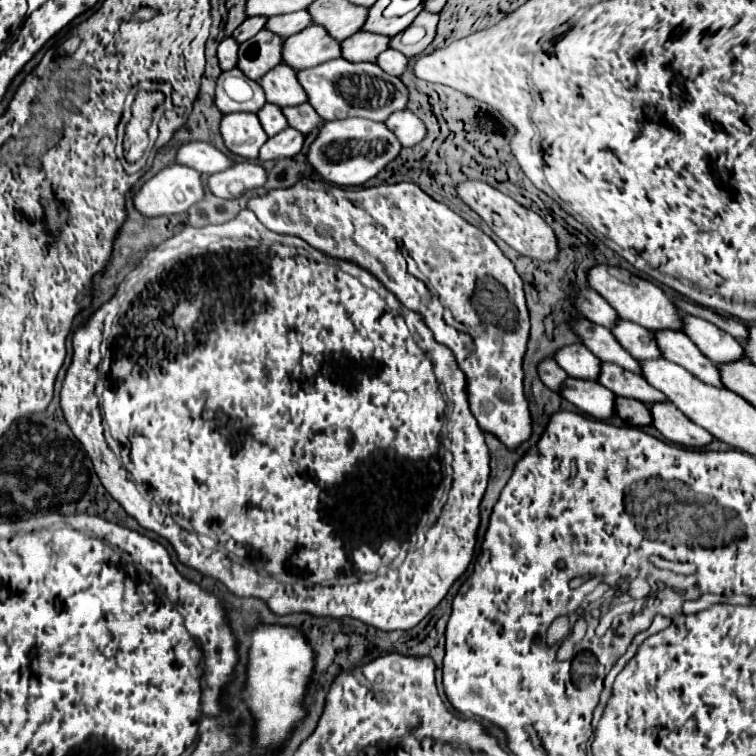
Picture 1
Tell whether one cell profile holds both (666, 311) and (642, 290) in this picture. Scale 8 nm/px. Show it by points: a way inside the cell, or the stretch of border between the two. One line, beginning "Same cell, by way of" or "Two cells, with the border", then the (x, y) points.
Same cell, by way of (665, 308)

